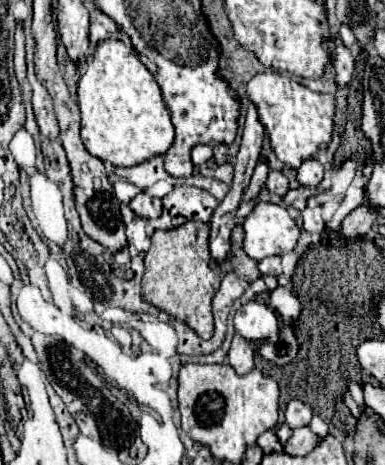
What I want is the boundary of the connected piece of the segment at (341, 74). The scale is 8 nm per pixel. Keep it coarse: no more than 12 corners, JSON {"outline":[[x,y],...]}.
{"outline":[[335,36],[333,82],[345,88],[353,76],[353,56]]}

